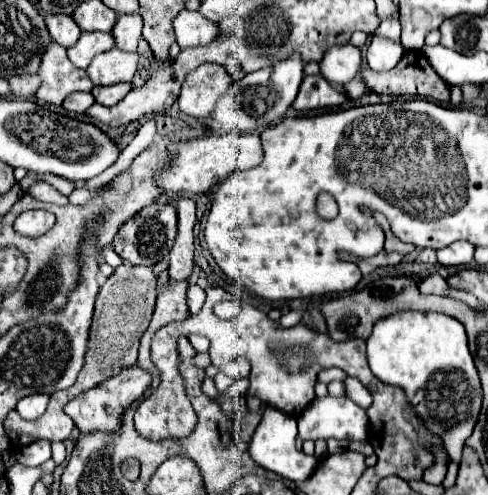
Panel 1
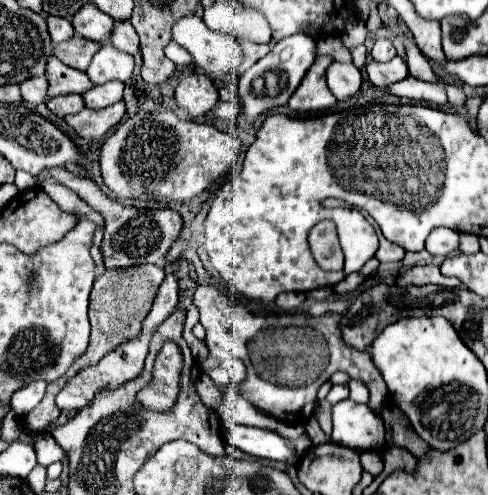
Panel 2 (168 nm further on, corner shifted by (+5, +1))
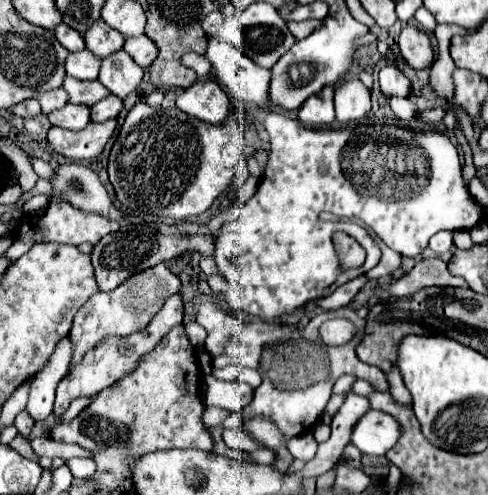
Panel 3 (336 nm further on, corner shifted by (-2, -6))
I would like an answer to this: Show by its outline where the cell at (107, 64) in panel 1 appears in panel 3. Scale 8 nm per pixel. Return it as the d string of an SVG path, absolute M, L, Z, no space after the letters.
M124 49L102 59L98 81L116 97L124 99L142 81L144 69L124 53Z

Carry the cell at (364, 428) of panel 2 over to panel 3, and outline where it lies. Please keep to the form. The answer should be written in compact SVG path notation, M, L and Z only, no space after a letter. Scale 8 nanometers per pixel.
M366 411L358 423L352 427L352 435L350 435L350 445L358 447L360 453L364 455L386 455L394 445L396 445L396 439L400 437L400 425L386 413L382 411Z

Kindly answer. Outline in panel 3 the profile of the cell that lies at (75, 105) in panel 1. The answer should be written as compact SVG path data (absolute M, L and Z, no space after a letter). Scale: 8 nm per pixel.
M66 103L64 107L52 111L48 115L52 125L64 127L64 129L72 129L72 131L80 131L90 123L90 109L86 105L70 105Z

